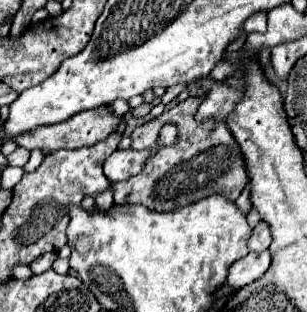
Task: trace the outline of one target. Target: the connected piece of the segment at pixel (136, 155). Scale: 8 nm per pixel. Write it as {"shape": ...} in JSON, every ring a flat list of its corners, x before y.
{"shape":[[115,150,103,164,109,182,123,182,137,176,155,150]]}

